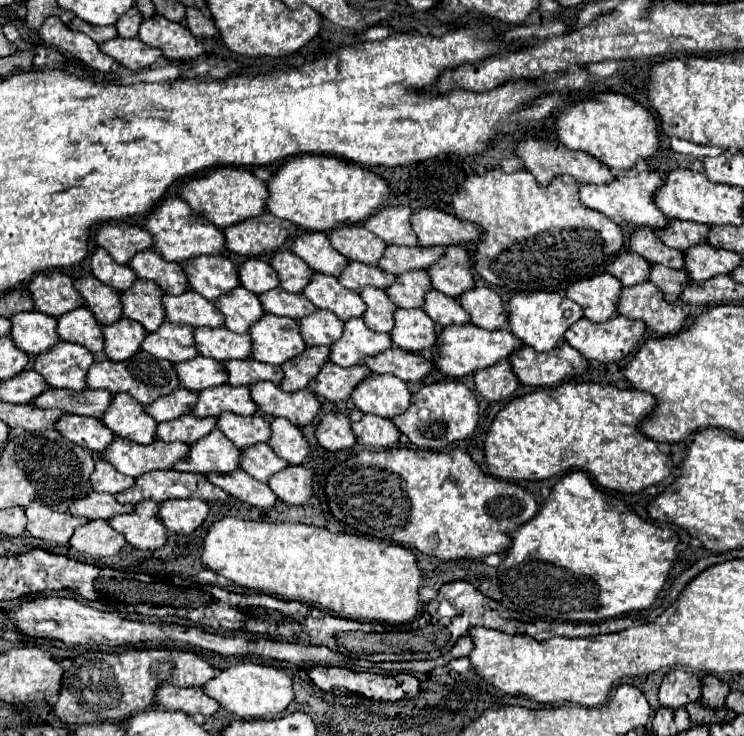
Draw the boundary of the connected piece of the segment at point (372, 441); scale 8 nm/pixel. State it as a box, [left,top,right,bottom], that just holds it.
[353,414,401,450]

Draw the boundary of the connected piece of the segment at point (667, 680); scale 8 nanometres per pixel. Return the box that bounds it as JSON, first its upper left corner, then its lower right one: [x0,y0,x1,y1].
[659,670,701,710]

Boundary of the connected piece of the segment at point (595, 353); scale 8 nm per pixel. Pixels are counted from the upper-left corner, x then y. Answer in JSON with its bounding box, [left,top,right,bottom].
[565,316,647,364]

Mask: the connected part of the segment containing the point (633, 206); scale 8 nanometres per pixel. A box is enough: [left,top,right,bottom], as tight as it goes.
[579,170,669,230]

